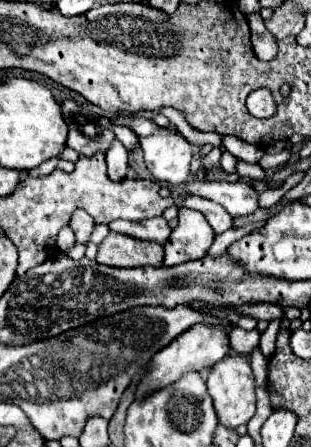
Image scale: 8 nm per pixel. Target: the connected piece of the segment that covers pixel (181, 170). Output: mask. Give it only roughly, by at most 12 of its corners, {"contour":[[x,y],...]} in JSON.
{"contour":[[167,130],[139,138],[157,182],[189,180],[191,144]]}

